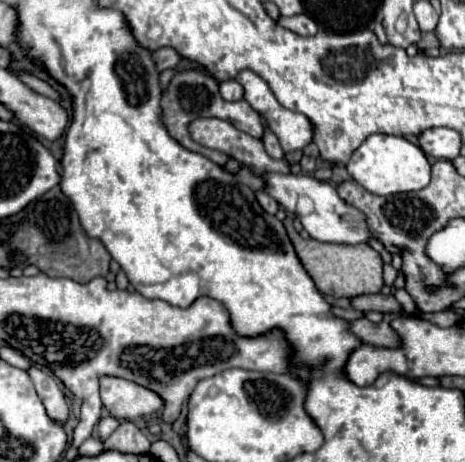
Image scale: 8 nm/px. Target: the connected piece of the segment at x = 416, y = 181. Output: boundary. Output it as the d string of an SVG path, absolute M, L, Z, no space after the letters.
M371 134L351 156L347 164L347 172L355 182L359 182L367 192L389 196L397 192L421 190L431 180L431 166L423 150L403 136L387 136L387 134Z

